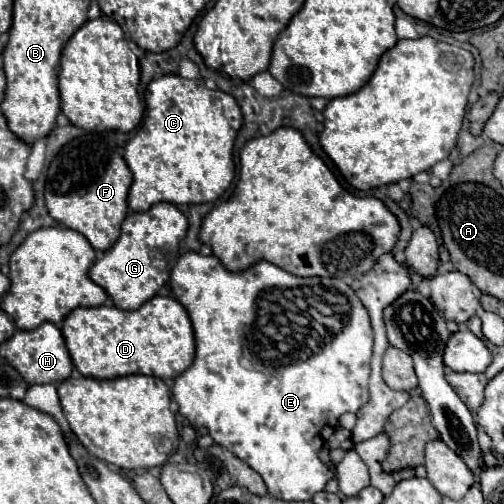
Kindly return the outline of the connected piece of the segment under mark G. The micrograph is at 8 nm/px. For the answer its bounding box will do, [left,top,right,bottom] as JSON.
[90,203,188,309]

